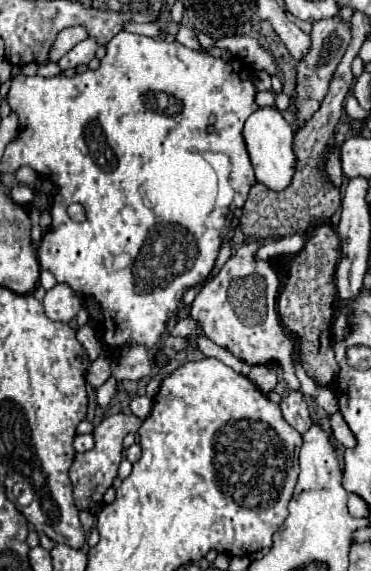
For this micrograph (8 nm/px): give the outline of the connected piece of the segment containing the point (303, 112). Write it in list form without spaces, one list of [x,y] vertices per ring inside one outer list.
[[[340,16],[334,18],[326,18],[326,20],[318,20],[312,26],[312,50],[310,54],[298,64],[298,86],[296,86],[296,98],[292,100],[296,106],[296,120],[302,126],[306,120],[312,118],[312,114],[320,108],[326,92],[328,92],[328,84],[332,80],[332,74],[338,66],[338,62],[342,60],[348,44],[350,44],[350,36],[352,36],[352,28],[350,22],[342,20]]]

